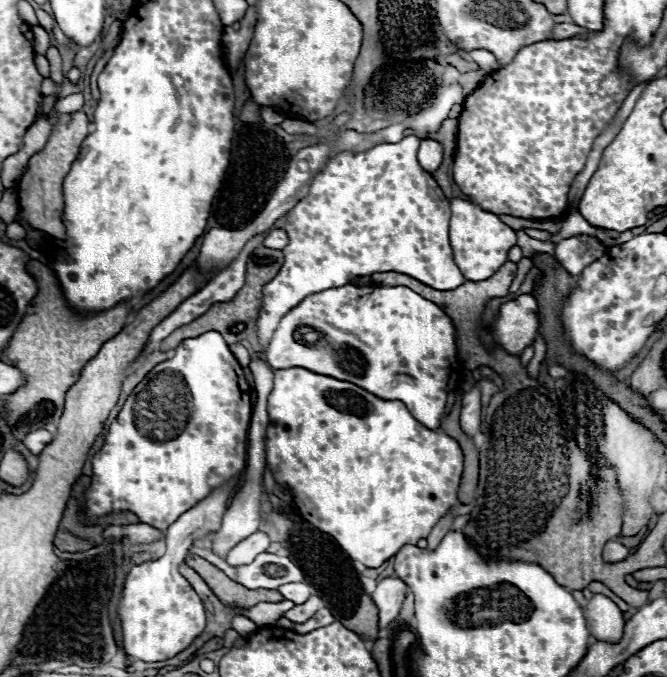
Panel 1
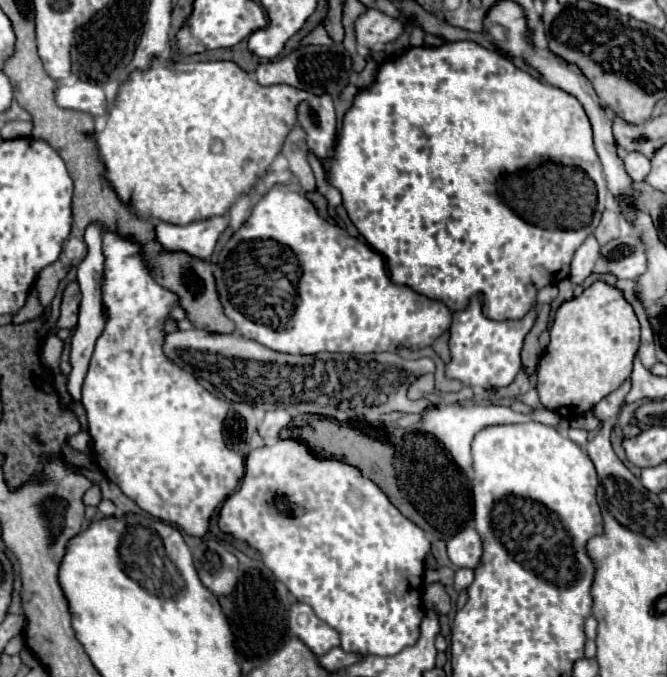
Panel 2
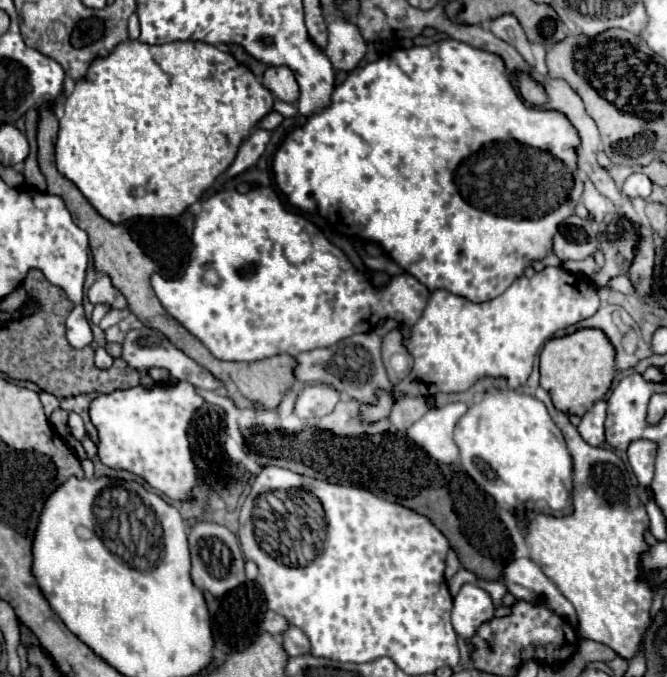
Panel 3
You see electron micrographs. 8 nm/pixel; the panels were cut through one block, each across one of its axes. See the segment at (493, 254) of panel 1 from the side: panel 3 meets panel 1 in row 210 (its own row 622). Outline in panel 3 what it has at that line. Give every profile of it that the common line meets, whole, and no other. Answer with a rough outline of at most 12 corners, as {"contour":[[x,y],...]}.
{"contour":[[476,584],[454,598],[452,626],[468,648],[494,618],[494,602]]}

